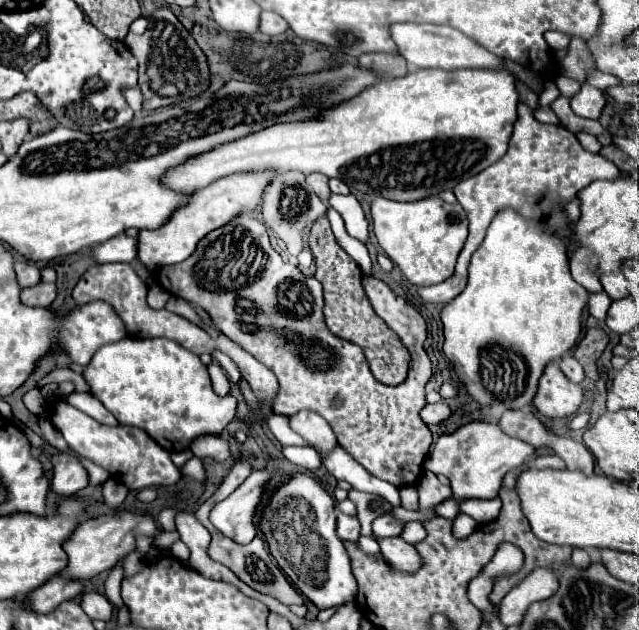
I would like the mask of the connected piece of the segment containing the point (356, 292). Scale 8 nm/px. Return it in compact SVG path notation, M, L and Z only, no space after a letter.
M326 216L318 218L312 226L310 232L310 248L314 252L314 260L316 260L316 278L322 282L324 286L324 316L326 316L326 324L328 330L342 338L348 340L356 346L360 346L364 350L364 356L368 360L368 366L374 374L374 378L382 384L388 386L398 386L406 380L408 376L408 366L410 366L410 352L406 350L406 346L400 342L398 334L394 330L390 330L384 320L372 310L364 288L362 288L362 270L360 266L336 244L336 238L330 230L330 222Z

